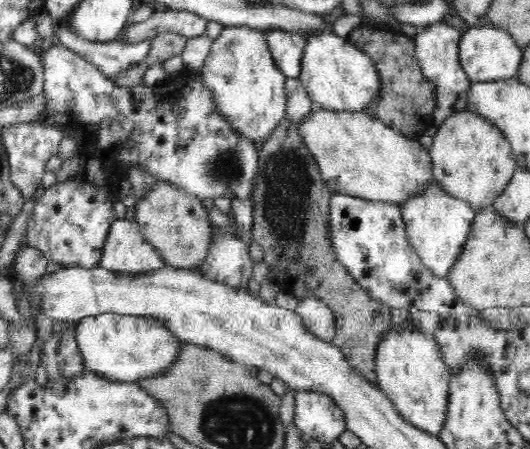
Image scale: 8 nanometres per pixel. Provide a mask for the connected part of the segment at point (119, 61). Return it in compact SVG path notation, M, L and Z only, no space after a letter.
M56 25L55 35L56 38L58 37L58 40L62 45L71 51L74 51L77 55L82 56L86 61L94 64L96 69L100 69L102 74L112 80L117 74L120 74L129 68L136 66L141 61L148 59L152 40L152 38L148 38L148 40L144 40L144 42L136 43L124 43L124 41L90 42L89 40L78 36L69 26L60 27L59 25Z

